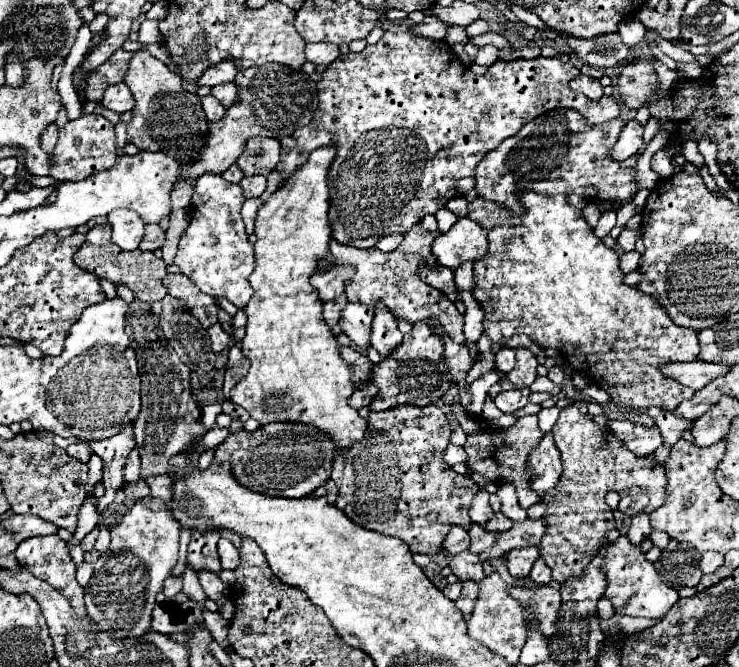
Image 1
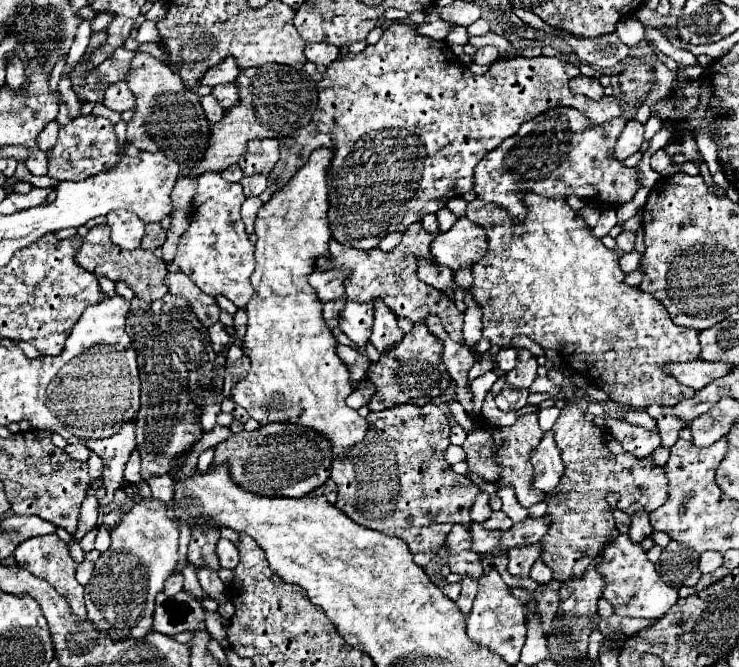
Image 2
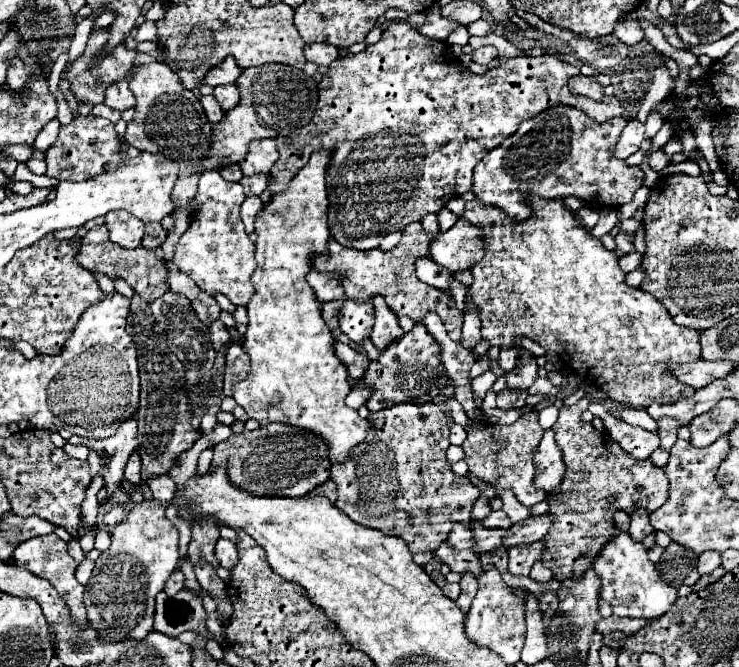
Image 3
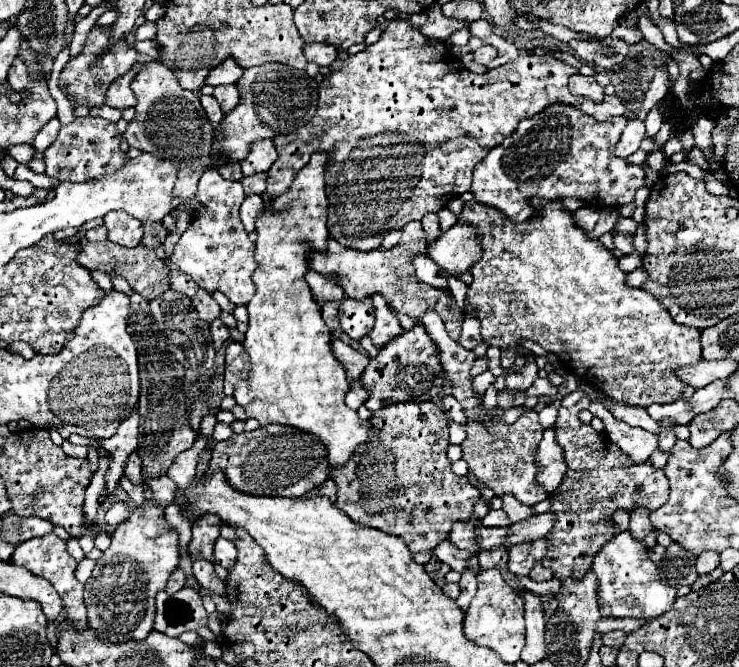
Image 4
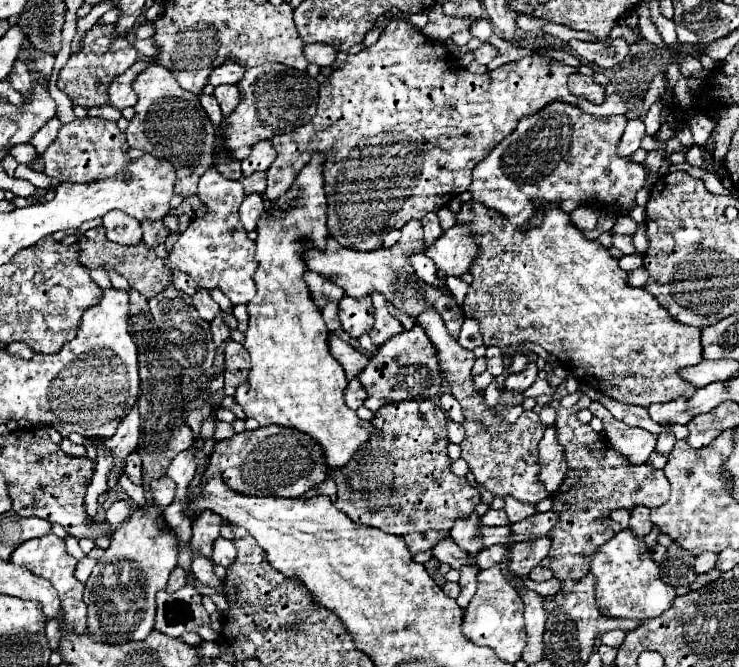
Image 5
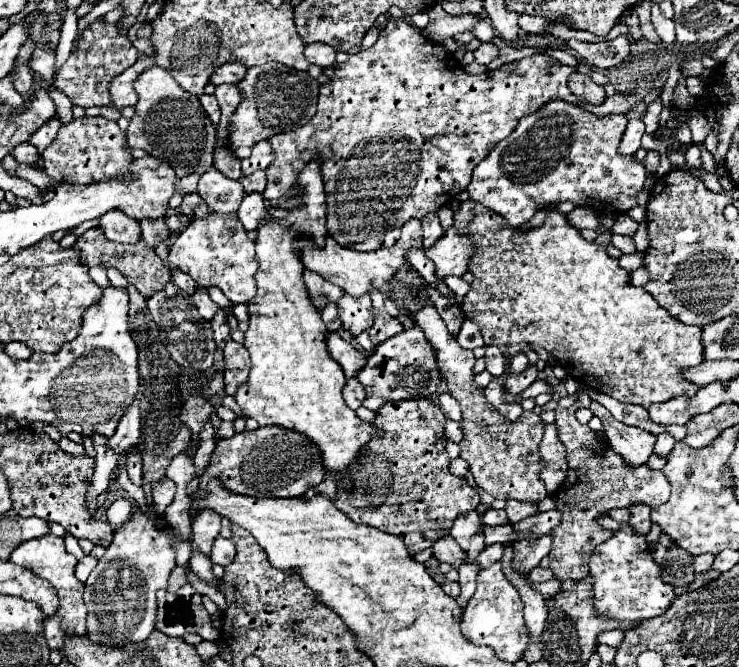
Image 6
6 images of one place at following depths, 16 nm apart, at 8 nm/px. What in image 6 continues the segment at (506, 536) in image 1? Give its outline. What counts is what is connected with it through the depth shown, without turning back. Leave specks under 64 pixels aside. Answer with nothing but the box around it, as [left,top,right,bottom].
[514,510,560,538]

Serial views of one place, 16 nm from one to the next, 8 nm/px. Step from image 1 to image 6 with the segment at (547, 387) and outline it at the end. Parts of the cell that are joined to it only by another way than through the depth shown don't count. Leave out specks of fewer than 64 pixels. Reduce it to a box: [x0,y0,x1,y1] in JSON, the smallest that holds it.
[520,380,552,400]

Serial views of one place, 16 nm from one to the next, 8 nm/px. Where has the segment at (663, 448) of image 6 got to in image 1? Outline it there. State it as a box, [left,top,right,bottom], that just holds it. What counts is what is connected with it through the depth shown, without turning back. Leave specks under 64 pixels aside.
[656,414,692,446]

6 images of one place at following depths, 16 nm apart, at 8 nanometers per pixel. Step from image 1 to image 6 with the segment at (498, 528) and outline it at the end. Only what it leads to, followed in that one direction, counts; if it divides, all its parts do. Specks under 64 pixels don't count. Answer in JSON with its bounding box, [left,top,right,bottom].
[482,508,508,526]

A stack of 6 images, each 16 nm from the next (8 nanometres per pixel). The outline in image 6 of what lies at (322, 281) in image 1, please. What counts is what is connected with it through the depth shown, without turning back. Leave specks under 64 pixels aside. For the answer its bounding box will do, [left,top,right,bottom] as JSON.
[302,270,342,312]

